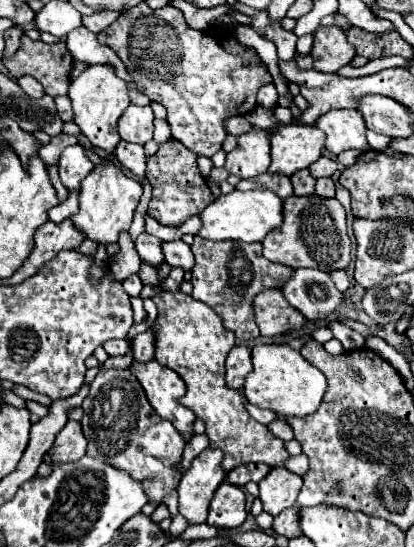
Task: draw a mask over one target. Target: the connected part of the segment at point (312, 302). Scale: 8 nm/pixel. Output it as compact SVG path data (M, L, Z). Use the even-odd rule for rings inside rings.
M295 269L289 283L283 287L283 295L309 321L329 317L343 303L343 293L339 297L339 289L329 273L319 269Z

